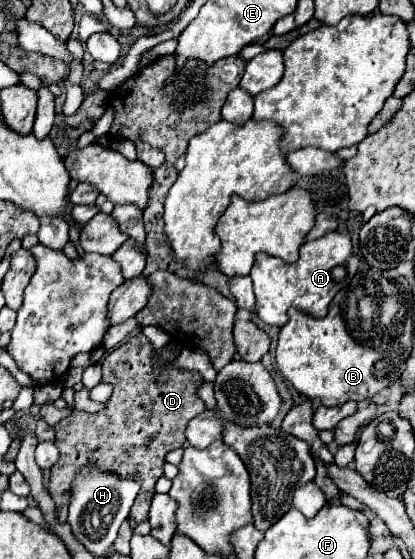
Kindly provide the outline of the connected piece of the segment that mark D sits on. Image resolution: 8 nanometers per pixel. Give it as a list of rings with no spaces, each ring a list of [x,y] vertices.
[[[131,336],[119,348],[111,350],[103,364],[103,382],[113,386],[113,394],[107,400],[105,408],[97,414],[87,414],[73,410],[71,416],[63,418],[57,426],[55,444],[61,450],[57,464],[49,470],[49,486],[47,492],[51,494],[57,510],[57,520],[63,524],[67,522],[67,502],[71,490],[71,478],[79,472],[85,464],[99,464],[105,470],[115,470],[123,474],[123,478],[131,478],[141,484],[139,498],[131,508],[131,518],[135,522],[147,520],[149,504],[155,494],[155,484],[163,476],[165,454],[181,448],[185,444],[185,426],[191,418],[199,416],[205,406],[195,396],[195,390],[203,378],[193,372],[177,370],[177,368],[159,368],[153,370],[151,356],[157,354],[163,360],[171,360],[173,348],[165,346],[161,350],[153,350],[151,342],[143,336]]]

